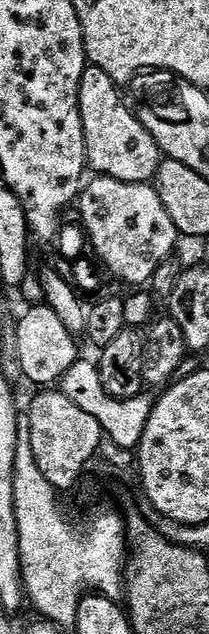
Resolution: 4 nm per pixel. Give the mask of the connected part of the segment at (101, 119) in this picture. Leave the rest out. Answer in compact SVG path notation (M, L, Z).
M91 65L84 68L84 80L80 82L80 112L84 126L84 144L86 145L87 166L93 167L96 175L109 175L118 181L127 183L151 184L155 180L162 162L160 147L150 137L150 133L141 125L139 118L120 100L121 88L102 69Z

